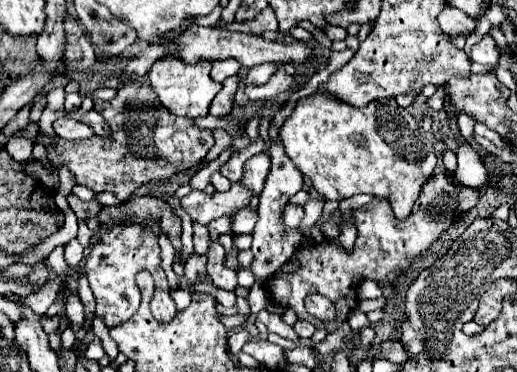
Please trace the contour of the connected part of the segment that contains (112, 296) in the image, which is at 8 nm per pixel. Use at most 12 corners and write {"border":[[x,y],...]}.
{"border":[[150,226],[94,232],[88,280],[108,328],[136,313],[134,276],[154,276],[154,318],[178,312]]}

